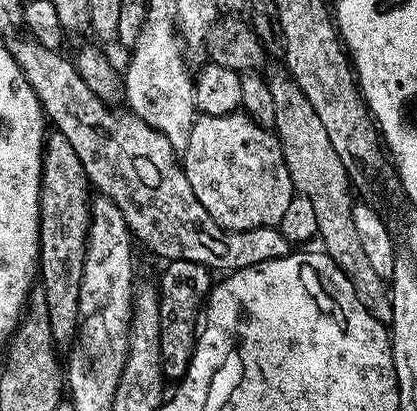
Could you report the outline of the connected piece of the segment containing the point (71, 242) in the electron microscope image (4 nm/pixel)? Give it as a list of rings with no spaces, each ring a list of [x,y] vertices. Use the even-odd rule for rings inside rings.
[[[53,131],[46,136],[45,150],[41,152],[41,251],[39,254],[39,281],[45,290],[47,315],[51,323],[54,346],[69,347],[77,340],[81,323],[79,311],[79,287],[83,279],[85,244],[89,241],[89,210],[91,208],[91,186],[89,176],[79,163],[79,155],[67,135]]]

